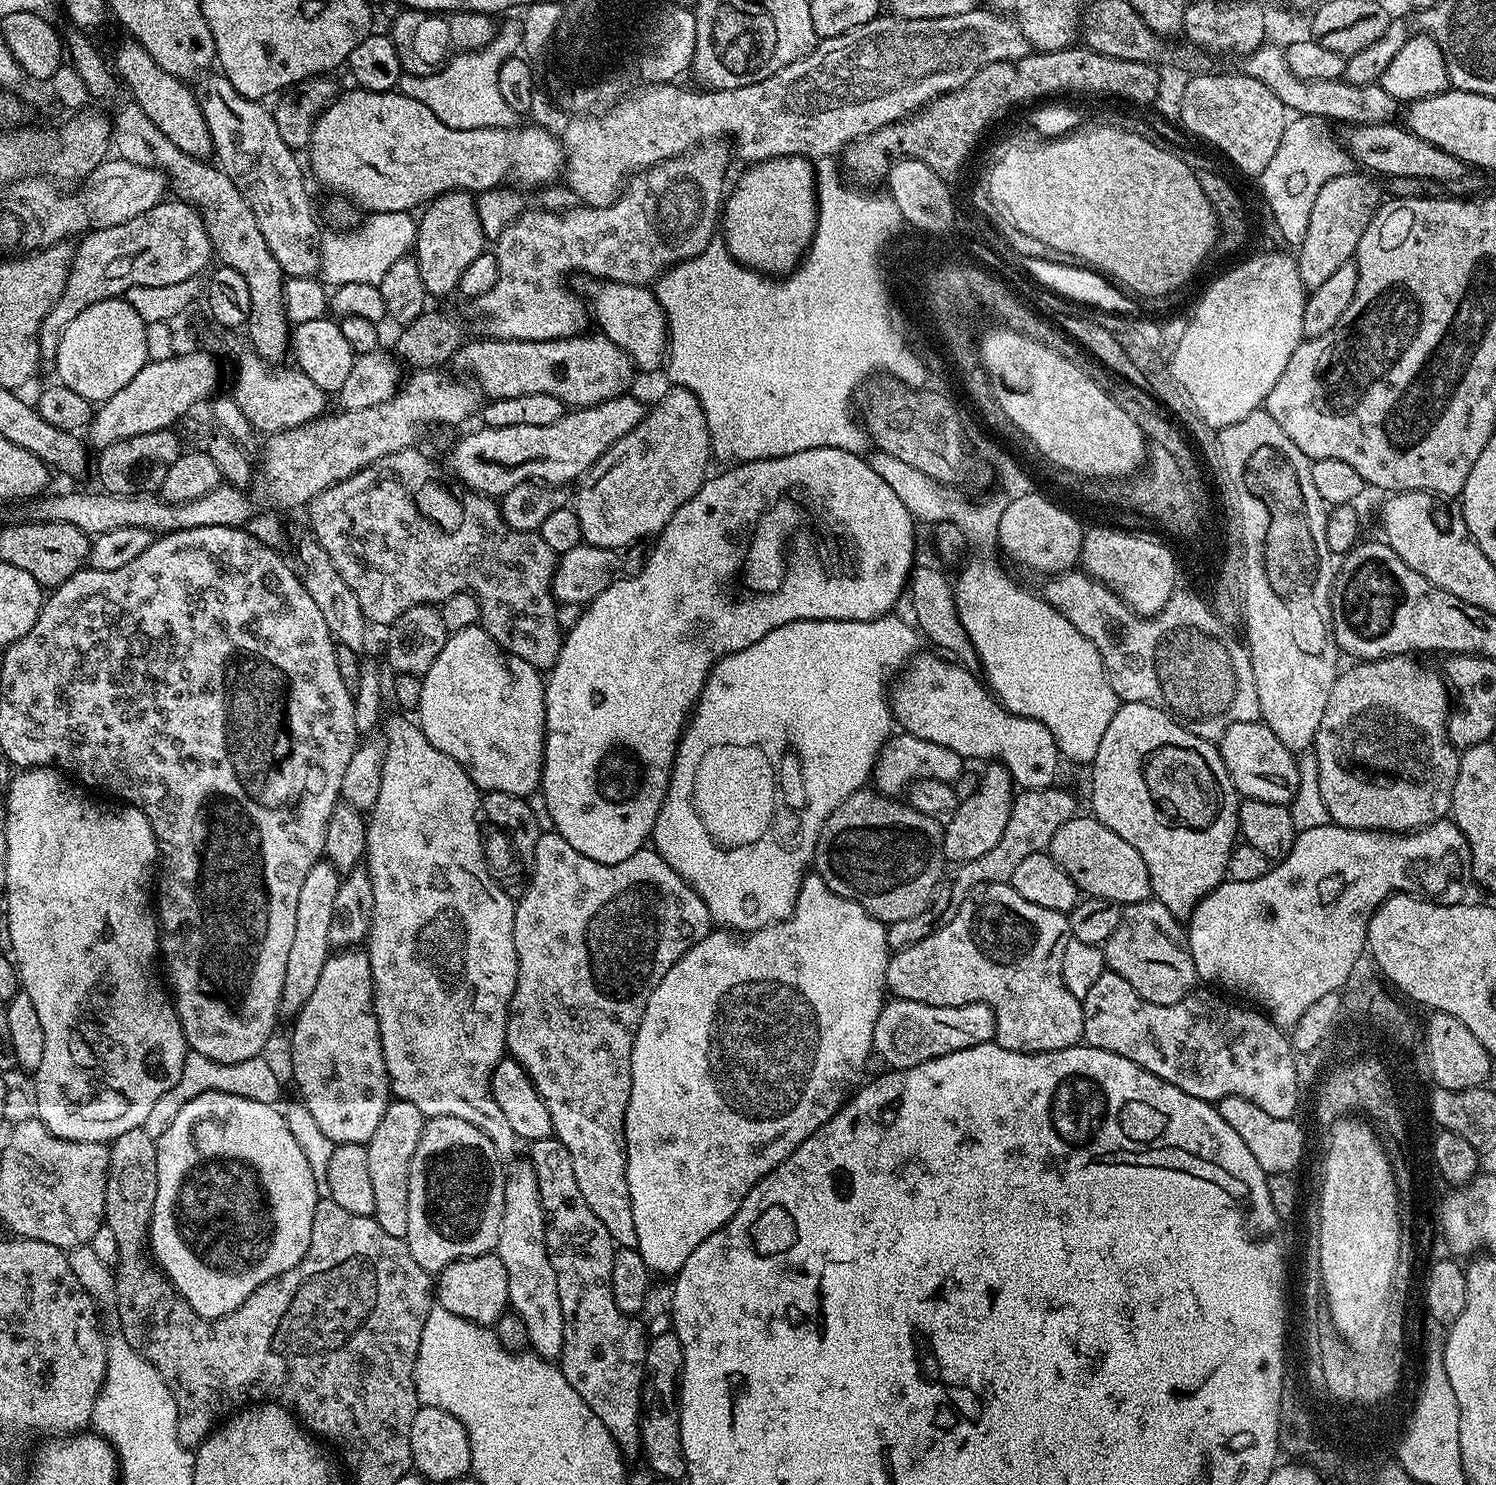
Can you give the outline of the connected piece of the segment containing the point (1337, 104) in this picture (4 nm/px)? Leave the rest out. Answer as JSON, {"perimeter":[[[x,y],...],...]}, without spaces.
{"perimeter":[[[1271,42],[1261,44],[1258,50],[1254,50],[1248,56],[1243,57],[1242,64],[1244,64],[1243,75],[1258,78],[1258,82],[1262,82],[1262,86],[1267,86],[1284,103],[1285,108],[1301,117],[1316,117],[1317,120],[1323,122],[1337,120],[1340,124],[1348,124],[1347,126],[1391,124],[1397,119],[1398,102],[1390,94],[1386,94],[1386,90],[1382,90],[1382,86],[1378,82],[1349,82],[1343,78],[1338,80],[1303,80],[1298,78],[1298,74],[1294,74],[1294,70],[1290,70],[1284,57],[1284,48],[1280,46],[1275,48]]]}

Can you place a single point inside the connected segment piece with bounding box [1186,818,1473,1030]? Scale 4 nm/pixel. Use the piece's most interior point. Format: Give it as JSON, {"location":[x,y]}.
{"location":[1286,939]}

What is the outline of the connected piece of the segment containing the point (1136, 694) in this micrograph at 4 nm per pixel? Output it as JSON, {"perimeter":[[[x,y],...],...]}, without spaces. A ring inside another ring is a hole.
{"perimeter":[[[1069,570],[1066,572],[1057,572],[1049,575],[1048,580],[1044,584],[1044,592],[1042,591],[1042,599],[1048,603],[1058,614],[1062,614],[1062,618],[1066,618],[1074,626],[1074,630],[1078,630],[1078,634],[1082,634],[1094,646],[1094,650],[1098,650],[1098,654],[1102,658],[1102,666],[1104,672],[1108,675],[1110,686],[1114,690],[1117,701],[1129,704],[1130,702],[1142,702],[1149,704],[1155,708],[1161,708],[1167,716],[1177,720],[1186,730],[1190,730],[1190,734],[1198,734],[1198,738],[1203,740],[1219,741],[1220,736],[1230,726],[1234,726],[1238,722],[1250,722],[1251,720],[1260,720],[1260,703],[1258,702],[1258,690],[1253,683],[1253,671],[1246,670],[1247,663],[1245,660],[1239,659],[1237,654],[1237,646],[1233,640],[1233,635],[1221,623],[1215,624],[1214,615],[1208,613],[1208,609],[1203,609],[1203,605],[1197,602],[1194,594],[1190,590],[1177,590],[1172,593],[1172,597],[1166,602],[1166,606],[1158,614],[1153,616],[1138,616],[1134,609],[1127,604],[1124,599],[1114,590],[1110,590],[1100,580],[1095,580],[1083,570]]]}

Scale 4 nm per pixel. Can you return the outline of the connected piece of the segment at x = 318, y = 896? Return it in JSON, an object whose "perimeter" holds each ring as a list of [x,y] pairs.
{"perimeter":[[[322,858],[306,874],[306,882],[302,882],[302,891],[298,893],[298,922],[294,930],[294,943],[290,946],[290,962],[286,964],[286,982],[284,983],[284,999],[280,1002],[280,1011],[285,1017],[295,1017],[302,1006],[314,994],[314,986],[318,986],[318,978],[322,978],[322,966],[326,966],[330,955],[330,922],[334,919],[334,901],[338,898],[341,873]]]}

